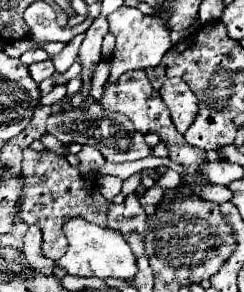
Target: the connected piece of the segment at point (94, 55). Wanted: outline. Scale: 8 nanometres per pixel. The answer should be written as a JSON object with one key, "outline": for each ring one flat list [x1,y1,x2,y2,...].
{"outline":[[98,16,98,18,92,22,92,26,88,28,86,38,84,38,82,46,80,46,80,60,82,60,82,64,84,64,84,68,82,68,84,86,82,86,82,90,80,90,82,94,88,94,88,90,90,90,90,76,88,76,88,72,90,72,90,66,92,66,94,62,100,62,100,58,102,58,100,46,102,46,102,40,104,40,106,34,108,34,108,20,106,20,104,16]]}

